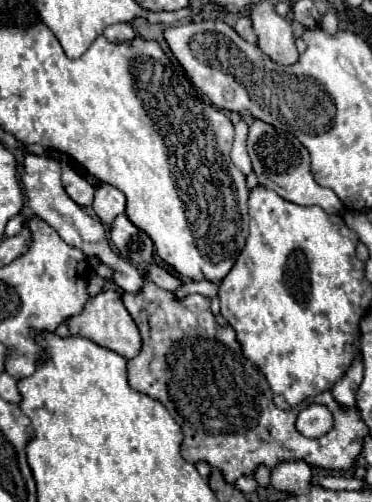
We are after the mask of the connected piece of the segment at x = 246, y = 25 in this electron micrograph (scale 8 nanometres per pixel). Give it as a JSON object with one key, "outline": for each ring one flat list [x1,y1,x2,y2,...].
{"outline":[[239,16,233,28,235,28,235,32,237,32,239,36,243,36,247,42,257,44,257,34,255,34,255,30,253,30,253,20,251,20,251,16]]}

